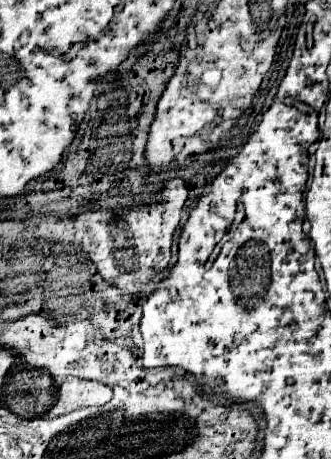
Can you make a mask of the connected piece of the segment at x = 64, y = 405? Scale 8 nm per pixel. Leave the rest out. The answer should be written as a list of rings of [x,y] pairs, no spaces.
[[[69,377],[59,385],[59,399],[47,415],[59,417],[81,407],[91,407],[91,405],[99,407],[105,405],[111,397],[113,397],[113,387],[107,383]]]

